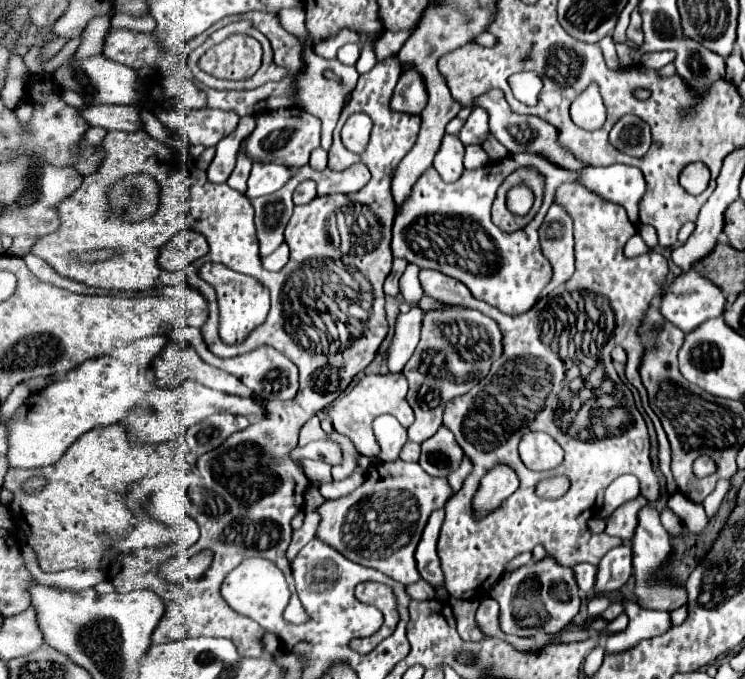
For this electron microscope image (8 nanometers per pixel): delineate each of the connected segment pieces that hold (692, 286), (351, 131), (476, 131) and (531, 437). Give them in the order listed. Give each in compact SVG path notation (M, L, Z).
M690 269L690 271L684 271L680 277L676 277L666 287L666 291L660 299L660 313L668 321L672 321L680 331L686 333L710 317L720 317L724 311L724 305L726 305L726 299L722 295L722 291L718 291L718 287L714 287L714 283L710 283L710 279L698 275L694 269Z
M359 113L352 115L342 127L342 143L346 149L354 153L362 153L368 143L368 135L372 129L372 122L368 115Z
M472 109L468 121L464 123L462 131L458 133L460 141L464 145L472 143L484 143L488 137L488 115L484 109Z
M532 431L526 433L520 441L520 457L528 469L546 471L562 463L564 451L548 433Z

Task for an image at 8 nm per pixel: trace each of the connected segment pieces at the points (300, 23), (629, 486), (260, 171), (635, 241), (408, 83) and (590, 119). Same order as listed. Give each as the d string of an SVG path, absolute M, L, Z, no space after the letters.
M292 7L292 9L282 9L278 13L280 17L280 23L284 25L286 31L298 35L298 37L304 37L306 35L306 27L304 27L304 9L298 9L298 7Z
M622 475L616 481L612 481L606 489L606 505L600 509L600 519L608 519L616 507L638 497L638 493L638 479L634 479L634 475Z
M254 163L250 179L248 179L246 195L250 199L270 195L270 193L278 191L288 179L290 179L288 167L278 167L274 163Z
M636 233L634 237L630 237L630 239L628 239L628 243L626 243L624 251L626 251L626 255L628 255L628 257L636 257L636 255L648 253L650 249L648 249L648 247L646 247L646 243L642 241L642 237Z
M406 71L398 85L394 87L390 109L398 113L418 115L426 105L426 89L422 89L422 79L416 71Z
M590 83L570 105L572 121L582 129L600 129L604 125L606 113L602 107L602 97L596 83Z

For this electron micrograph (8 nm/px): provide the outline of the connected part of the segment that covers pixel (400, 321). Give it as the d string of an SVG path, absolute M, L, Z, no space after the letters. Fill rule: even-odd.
M416 305L408 313L398 313L394 337L386 351L386 365L392 373L402 371L406 361L414 353L420 341L420 319L422 319L422 309Z

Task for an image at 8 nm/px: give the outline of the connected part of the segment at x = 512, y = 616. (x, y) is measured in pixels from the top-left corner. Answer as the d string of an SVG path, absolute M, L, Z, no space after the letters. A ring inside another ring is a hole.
M552 557L522 565L492 587L492 597L500 603L500 629L506 635L534 637L536 633L558 633L562 631L580 609L578 583L570 567L560 567ZM544 569L544 571L540 571Z

